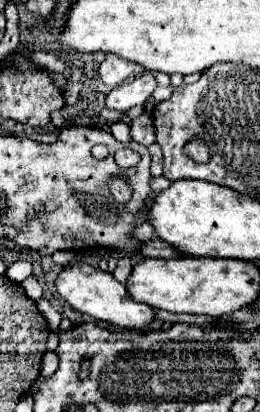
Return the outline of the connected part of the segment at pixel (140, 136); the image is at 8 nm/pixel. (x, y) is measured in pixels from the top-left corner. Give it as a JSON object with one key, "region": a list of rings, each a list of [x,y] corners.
{"region":[[[146,112],[132,120],[130,130],[132,130],[132,140],[136,140],[144,146],[150,146],[150,144],[156,142],[156,126],[154,126],[152,116],[146,114]]]}

